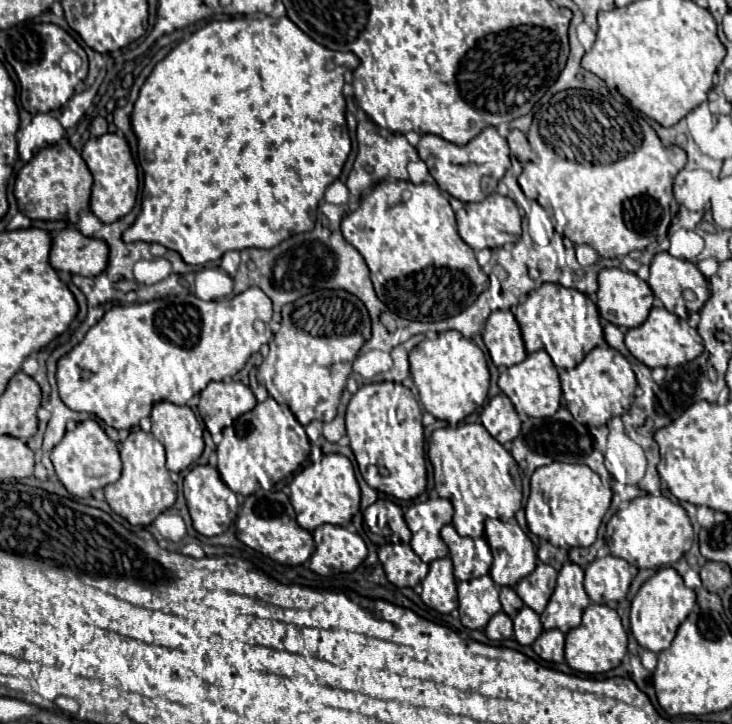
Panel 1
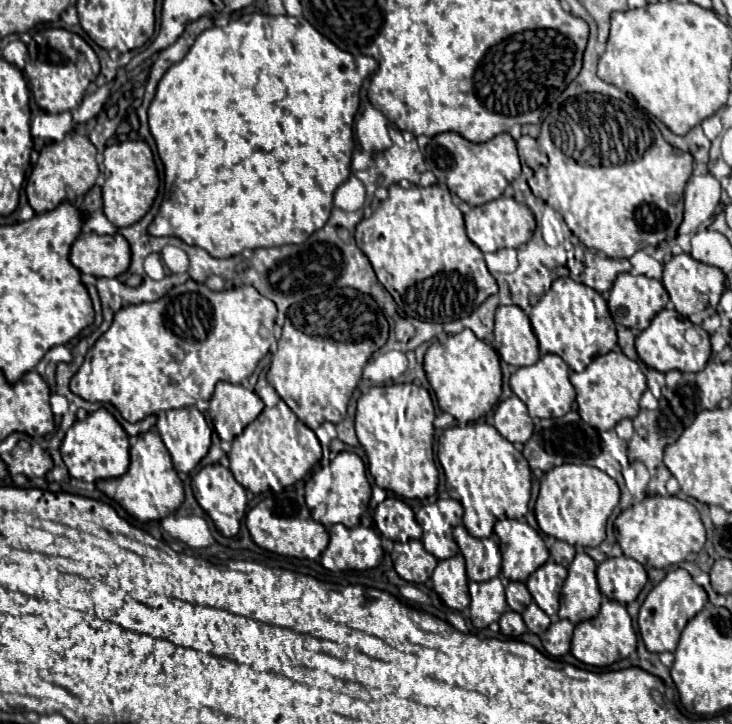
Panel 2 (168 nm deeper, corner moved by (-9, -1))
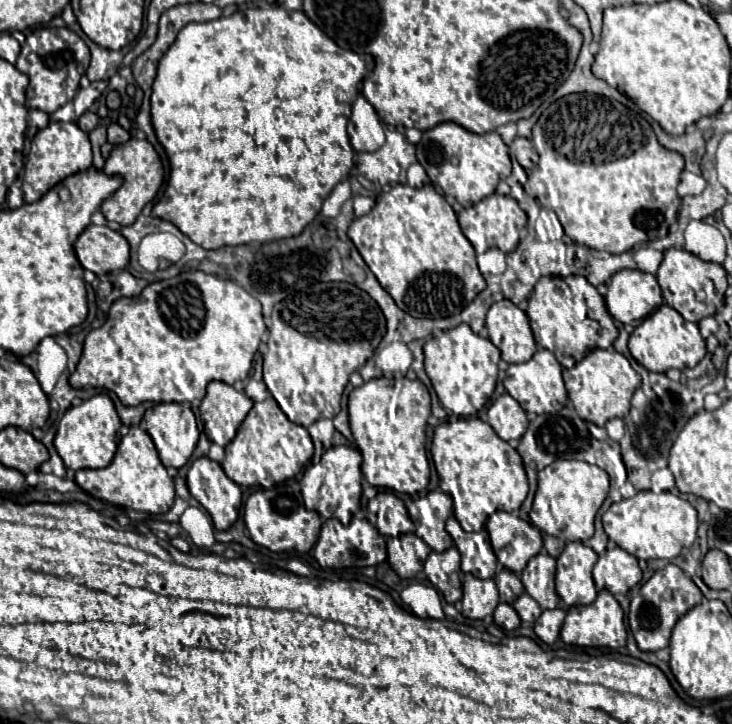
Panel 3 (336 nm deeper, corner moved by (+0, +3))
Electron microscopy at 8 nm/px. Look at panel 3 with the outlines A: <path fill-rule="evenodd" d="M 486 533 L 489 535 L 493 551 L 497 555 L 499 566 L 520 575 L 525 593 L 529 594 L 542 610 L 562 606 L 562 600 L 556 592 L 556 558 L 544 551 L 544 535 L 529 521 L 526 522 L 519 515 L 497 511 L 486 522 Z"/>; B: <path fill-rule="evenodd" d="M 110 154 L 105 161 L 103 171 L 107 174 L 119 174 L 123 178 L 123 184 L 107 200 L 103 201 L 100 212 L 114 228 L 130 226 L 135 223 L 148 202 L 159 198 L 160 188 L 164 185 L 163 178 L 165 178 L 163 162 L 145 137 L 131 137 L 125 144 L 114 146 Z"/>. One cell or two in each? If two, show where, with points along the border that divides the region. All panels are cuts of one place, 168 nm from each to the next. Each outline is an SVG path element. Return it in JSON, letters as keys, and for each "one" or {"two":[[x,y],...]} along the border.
{"A":{"two":[[543,550],[528,560],[520,574]]},"B":"one"}

